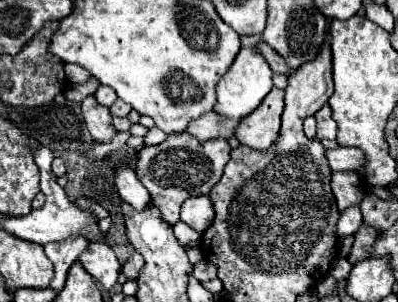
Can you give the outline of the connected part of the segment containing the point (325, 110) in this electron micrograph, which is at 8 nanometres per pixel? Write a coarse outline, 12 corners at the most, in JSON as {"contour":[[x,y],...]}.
{"contour":[[325,105],[315,113],[317,139],[335,139],[337,123],[331,107]]}

